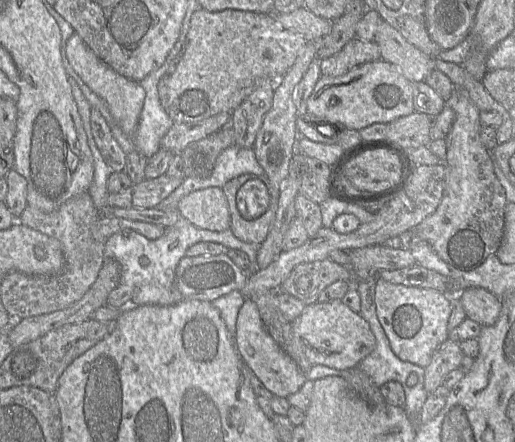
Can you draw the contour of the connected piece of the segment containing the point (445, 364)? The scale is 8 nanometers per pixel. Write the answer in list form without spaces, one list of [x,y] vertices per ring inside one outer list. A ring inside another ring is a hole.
[[[453,337],[437,347],[430,364],[425,368],[424,387],[428,394],[442,385],[444,377],[449,372],[459,368],[463,357],[460,340]]]

